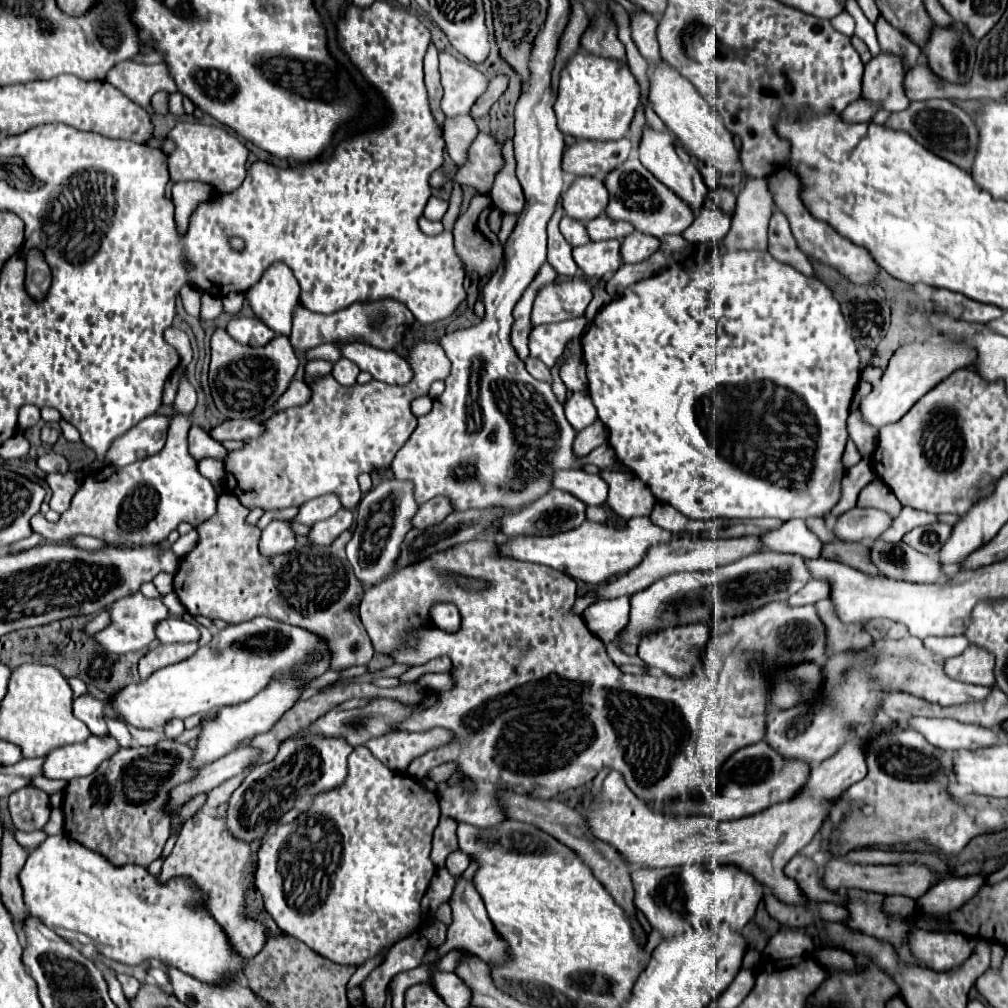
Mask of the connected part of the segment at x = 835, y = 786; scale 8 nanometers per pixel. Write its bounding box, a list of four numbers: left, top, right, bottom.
[582,738,866,906]

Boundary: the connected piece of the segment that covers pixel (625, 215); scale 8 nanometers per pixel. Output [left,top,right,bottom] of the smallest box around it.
[604,156,696,240]

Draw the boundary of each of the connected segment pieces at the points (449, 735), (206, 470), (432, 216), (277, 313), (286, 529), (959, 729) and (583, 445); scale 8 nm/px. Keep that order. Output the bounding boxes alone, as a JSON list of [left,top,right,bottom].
[[366,728,454,772],[198,458,224,488],[424,196,448,220],[246,264,298,334],[260,520,296,556],[908,716,998,750],[574,420,606,456]]

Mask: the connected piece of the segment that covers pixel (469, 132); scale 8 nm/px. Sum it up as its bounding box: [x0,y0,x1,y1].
[444,115,479,164]

